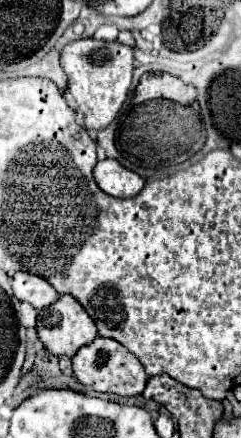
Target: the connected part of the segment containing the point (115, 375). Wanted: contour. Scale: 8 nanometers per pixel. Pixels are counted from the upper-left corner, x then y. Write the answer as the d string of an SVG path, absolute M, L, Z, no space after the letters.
M97 335L93 343L87 343L77 351L77 355L73 357L73 373L83 385L93 385L95 391L129 397L139 395L149 379L141 361L137 361L137 357L131 351L127 351L119 341L101 335Z

